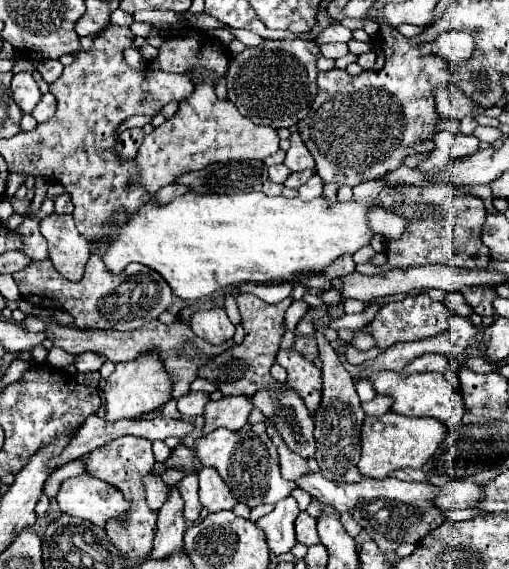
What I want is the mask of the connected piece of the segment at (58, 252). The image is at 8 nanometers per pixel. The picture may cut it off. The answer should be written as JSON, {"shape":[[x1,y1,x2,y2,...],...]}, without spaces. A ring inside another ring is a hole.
{"shape":[[52,213,44,217,40,221,40,231,48,241,50,259,56,271,70,281,80,281,92,243,78,233,72,215]]}

